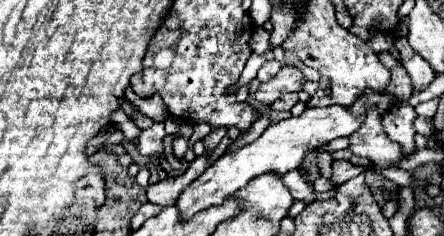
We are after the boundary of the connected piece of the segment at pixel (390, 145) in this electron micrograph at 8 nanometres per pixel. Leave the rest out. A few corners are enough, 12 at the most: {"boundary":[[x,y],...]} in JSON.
{"boundary":[[376,108],[350,136],[352,154],[396,168],[402,148],[386,136]]}

